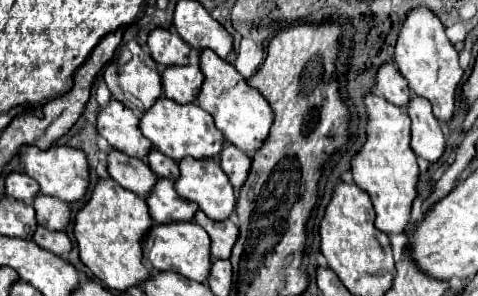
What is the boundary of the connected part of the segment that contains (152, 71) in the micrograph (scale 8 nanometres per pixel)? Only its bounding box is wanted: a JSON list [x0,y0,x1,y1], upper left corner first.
[105,41,161,117]

